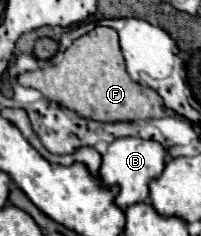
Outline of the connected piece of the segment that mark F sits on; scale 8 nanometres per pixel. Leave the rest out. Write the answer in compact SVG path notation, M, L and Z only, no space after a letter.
M96 27L90 33L76 39L66 51L58 65L22 73L20 85L40 91L48 101L76 111L80 117L118 123L118 121L146 121L162 119L170 115L162 97L146 85L134 83L124 67L124 57L118 45L118 33L110 27Z

